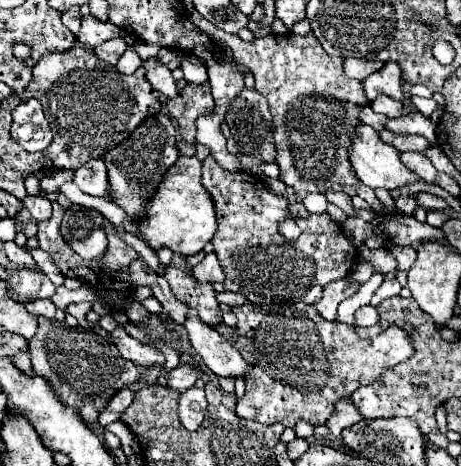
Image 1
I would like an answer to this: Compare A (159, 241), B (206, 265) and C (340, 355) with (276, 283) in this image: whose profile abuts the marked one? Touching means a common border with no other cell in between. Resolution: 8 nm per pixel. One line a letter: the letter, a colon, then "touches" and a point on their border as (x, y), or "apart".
A: touches (210, 199)
B: touches (220, 265)
C: touches (280, 302)

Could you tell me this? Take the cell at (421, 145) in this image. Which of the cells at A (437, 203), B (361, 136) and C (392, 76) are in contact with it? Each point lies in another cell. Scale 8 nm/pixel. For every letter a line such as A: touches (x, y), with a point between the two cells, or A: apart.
A: apart
B: touches (388, 143)
C: apart

